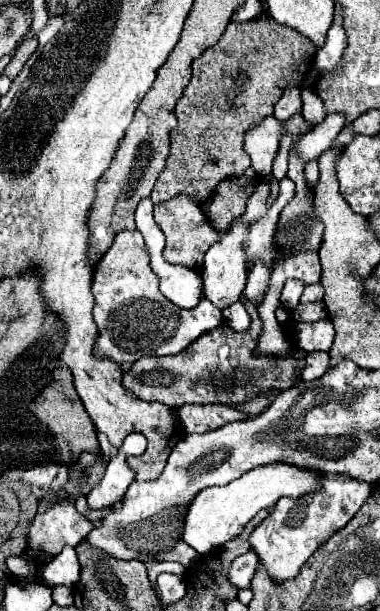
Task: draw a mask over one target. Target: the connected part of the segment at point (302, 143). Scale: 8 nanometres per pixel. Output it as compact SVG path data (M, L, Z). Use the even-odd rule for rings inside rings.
M328 115L320 125L316 125L310 133L296 137L292 148L296 149L299 156L305 161L317 159L322 153L330 149L336 137L344 127L342 115Z

